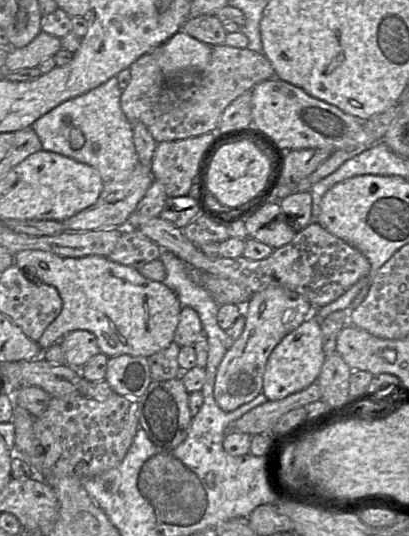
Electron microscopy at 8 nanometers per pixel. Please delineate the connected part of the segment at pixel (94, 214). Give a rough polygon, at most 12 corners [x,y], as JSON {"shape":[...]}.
{"shape":[[137,163],[104,183],[97,201],[62,221],[64,232],[126,228],[154,181]]}

